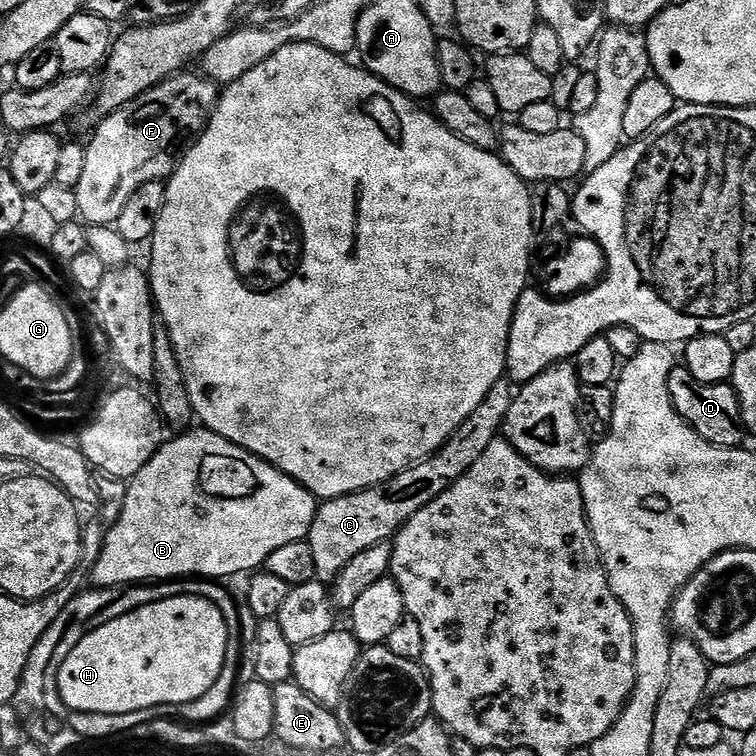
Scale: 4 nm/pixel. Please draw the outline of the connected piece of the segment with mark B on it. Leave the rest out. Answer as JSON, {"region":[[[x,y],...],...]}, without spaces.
{"region":[[[203,426],[197,427],[195,430],[184,430],[173,436],[176,436],[173,440],[168,438],[161,443],[154,458],[150,458],[150,462],[146,462],[146,466],[142,466],[142,470],[138,470],[138,474],[133,476],[127,485],[127,492],[118,508],[120,521],[109,530],[108,537],[104,540],[104,549],[101,550],[100,557],[97,558],[96,565],[92,568],[91,583],[95,587],[111,590],[115,584],[132,586],[137,582],[167,582],[173,578],[224,578],[220,576],[236,576],[239,572],[251,574],[263,569],[266,558],[270,554],[274,554],[274,550],[278,550],[278,546],[286,546],[290,542],[308,539],[308,531],[316,517],[318,501],[297,480],[278,471],[273,464],[266,463],[262,457],[256,456],[244,448],[239,448],[234,442],[222,438],[216,432],[209,432]]]}

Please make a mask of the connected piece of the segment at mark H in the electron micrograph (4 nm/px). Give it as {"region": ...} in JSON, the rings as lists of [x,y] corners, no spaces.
{"region":[[[200,595],[168,596],[164,600],[147,604],[138,610],[127,612],[113,620],[97,623],[95,627],[85,634],[82,642],[78,642],[78,646],[74,646],[74,650],[70,650],[70,658],[66,658],[62,662],[58,686],[60,687],[60,693],[64,699],[65,706],[72,712],[93,712],[94,714],[117,716],[118,714],[141,712],[147,708],[166,706],[167,704],[189,704],[198,698],[202,698],[206,693],[213,691],[213,689],[219,685],[216,683],[219,682],[220,675],[224,672],[224,663],[227,662],[228,655],[230,655],[230,649],[228,647],[228,627],[226,626],[226,618],[222,618],[222,610],[218,610],[218,606],[214,606],[208,600],[203,600]]]}

